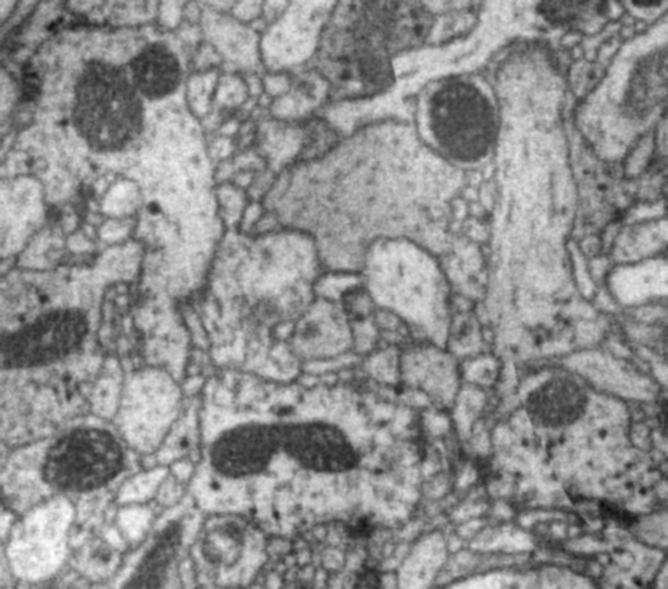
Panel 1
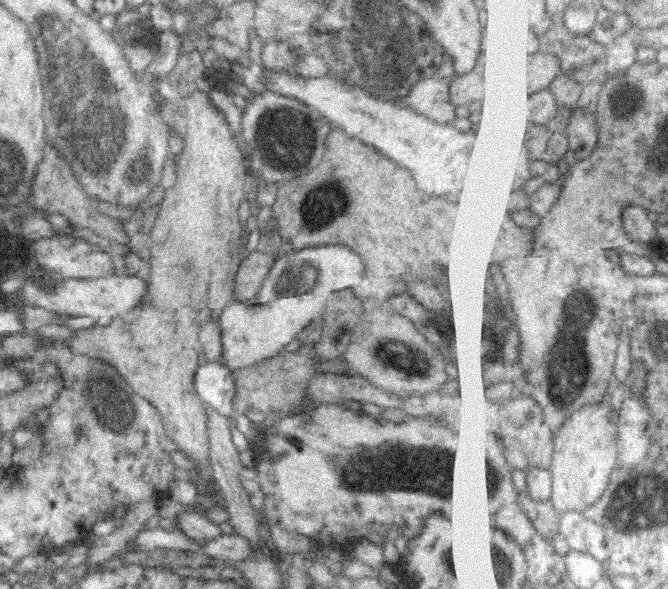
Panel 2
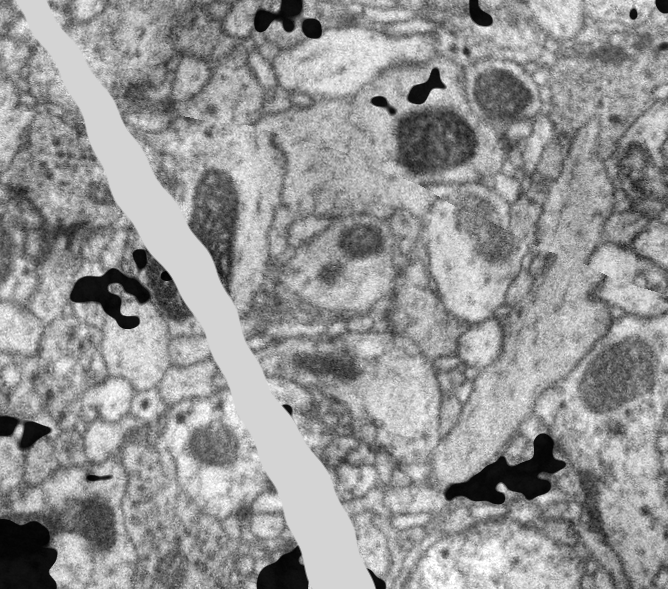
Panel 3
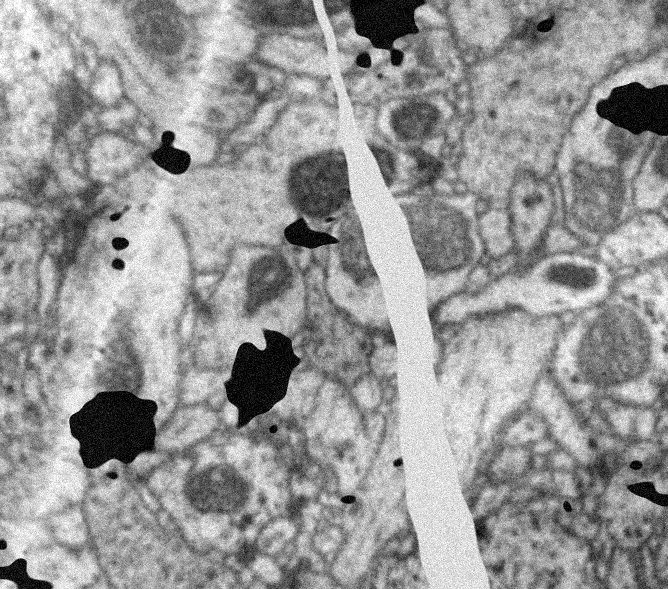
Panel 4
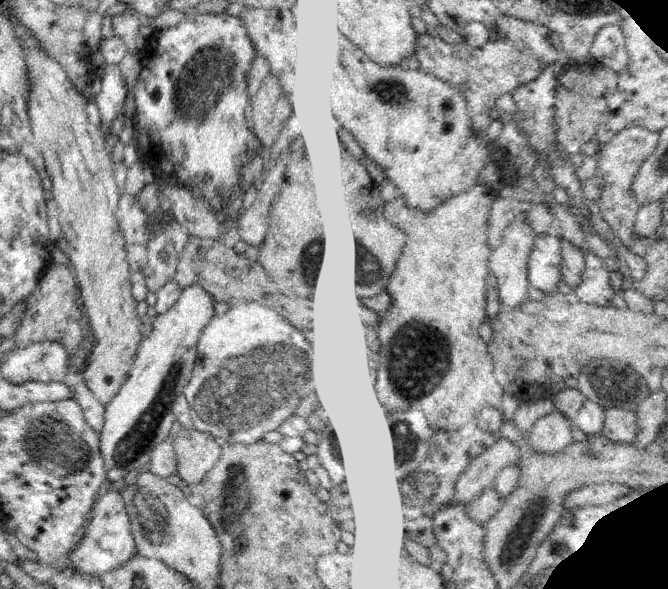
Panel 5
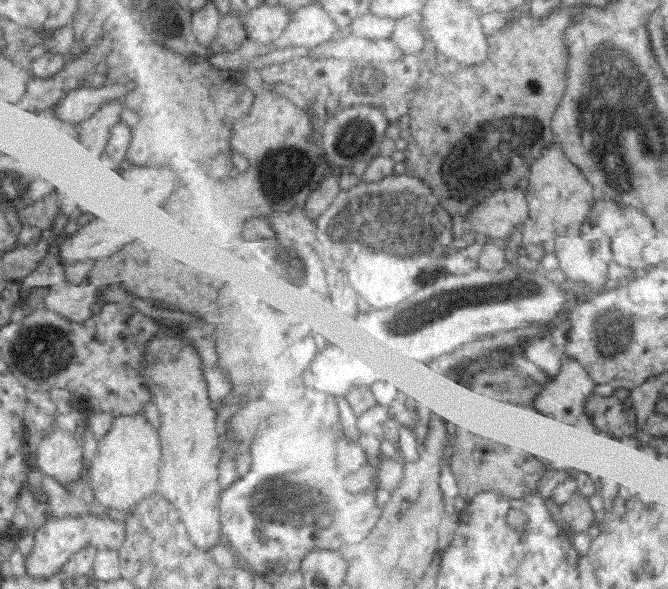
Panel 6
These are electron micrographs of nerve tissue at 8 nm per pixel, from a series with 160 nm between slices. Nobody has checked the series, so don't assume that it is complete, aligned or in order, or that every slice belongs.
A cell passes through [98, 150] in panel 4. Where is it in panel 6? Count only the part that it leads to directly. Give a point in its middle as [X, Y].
[152, 144]

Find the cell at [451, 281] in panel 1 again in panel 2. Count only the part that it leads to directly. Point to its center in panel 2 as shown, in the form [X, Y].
[254, 270]

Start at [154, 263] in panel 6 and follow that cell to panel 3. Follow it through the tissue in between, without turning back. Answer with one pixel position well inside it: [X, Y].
[417, 124]

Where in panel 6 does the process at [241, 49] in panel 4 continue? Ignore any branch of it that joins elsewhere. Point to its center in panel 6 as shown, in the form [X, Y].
[264, 24]

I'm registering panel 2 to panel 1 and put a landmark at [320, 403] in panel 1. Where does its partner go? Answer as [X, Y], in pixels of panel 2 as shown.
[390, 427]

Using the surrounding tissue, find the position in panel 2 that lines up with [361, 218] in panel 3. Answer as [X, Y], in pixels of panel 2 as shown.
[392, 303]

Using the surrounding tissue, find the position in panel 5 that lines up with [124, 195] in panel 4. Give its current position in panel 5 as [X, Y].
[517, 234]

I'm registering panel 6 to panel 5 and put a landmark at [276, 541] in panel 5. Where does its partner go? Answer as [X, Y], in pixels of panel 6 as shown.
[487, 94]

